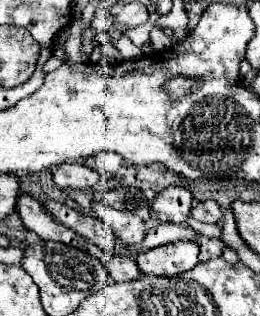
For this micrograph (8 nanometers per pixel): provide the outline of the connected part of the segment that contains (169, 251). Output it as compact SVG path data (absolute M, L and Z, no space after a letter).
M174 241L156 249L148 249L136 255L138 269L144 275L174 277L190 271L198 265L198 243L196 241Z

